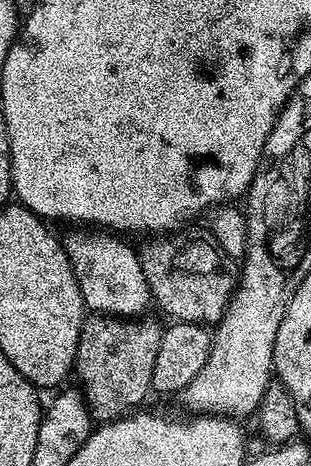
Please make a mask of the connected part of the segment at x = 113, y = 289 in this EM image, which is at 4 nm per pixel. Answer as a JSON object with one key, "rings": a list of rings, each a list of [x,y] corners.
{"rings":[[[99,230],[71,231],[75,232],[65,236],[63,249],[77,278],[84,309],[101,316],[142,317],[146,313],[143,311],[147,307],[150,309],[153,301],[145,270],[141,270],[138,251],[115,234],[104,234]]]}

